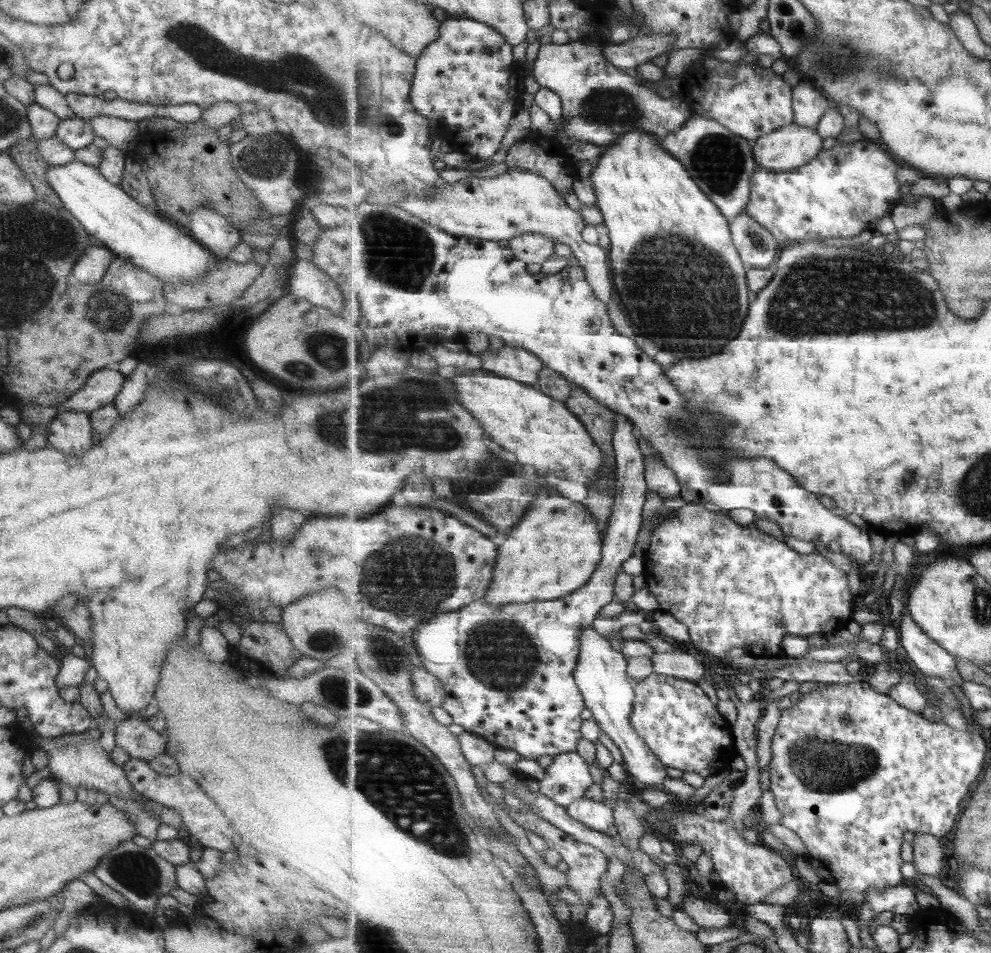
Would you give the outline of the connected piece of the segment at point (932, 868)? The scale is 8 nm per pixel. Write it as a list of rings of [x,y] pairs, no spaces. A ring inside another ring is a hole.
[[[918,834],[913,845],[914,863],[919,872],[939,877],[946,860],[942,840],[932,834]]]

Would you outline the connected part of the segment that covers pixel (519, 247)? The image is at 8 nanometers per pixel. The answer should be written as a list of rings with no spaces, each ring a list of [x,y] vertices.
[[[530,233],[513,239],[509,248],[518,260],[527,264],[544,264],[557,251],[557,244],[541,233]]]

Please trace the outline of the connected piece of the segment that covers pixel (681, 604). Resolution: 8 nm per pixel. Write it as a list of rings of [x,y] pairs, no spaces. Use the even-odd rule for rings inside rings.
[[[689,503],[678,509],[676,517],[664,520],[655,530],[652,536],[650,549],[646,552],[647,571],[645,572],[647,587],[653,592],[660,602],[660,608],[674,616],[679,617],[684,624],[691,628],[693,644],[718,657],[727,657],[728,652],[733,648],[744,649],[748,654],[757,658],[770,659],[771,657],[785,657],[786,650],[784,649],[784,640],[786,636],[815,636],[823,637],[824,634],[848,628],[848,624],[855,618],[856,599],[857,596],[850,592],[850,580],[845,570],[835,564],[835,561],[830,560],[826,554],[819,551],[812,554],[804,554],[792,548],[788,542],[784,543],[776,537],[760,530],[755,523],[750,525],[738,524],[724,514],[718,514],[718,509],[708,510],[707,504]]]

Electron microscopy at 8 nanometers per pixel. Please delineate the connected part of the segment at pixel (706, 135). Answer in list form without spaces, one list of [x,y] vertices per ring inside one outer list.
[[[697,114],[684,128],[672,132],[660,143],[687,165],[696,183],[720,206],[726,217],[735,220],[746,212],[751,204],[752,177],[760,170],[754,142],[738,136],[717,120]]]

